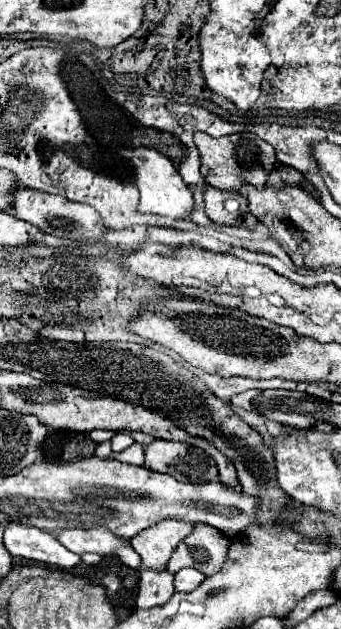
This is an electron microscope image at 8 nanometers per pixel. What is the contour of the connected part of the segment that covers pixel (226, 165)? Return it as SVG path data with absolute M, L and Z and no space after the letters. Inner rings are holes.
M242 131L242 133L218 137L218 139L214 139L206 133L196 133L194 143L202 157L202 175L204 175L206 183L216 189L240 191L242 183L250 183L260 189L266 185L266 177L276 163L276 151L272 149L272 145L262 141L260 137L256 137L250 131Z

